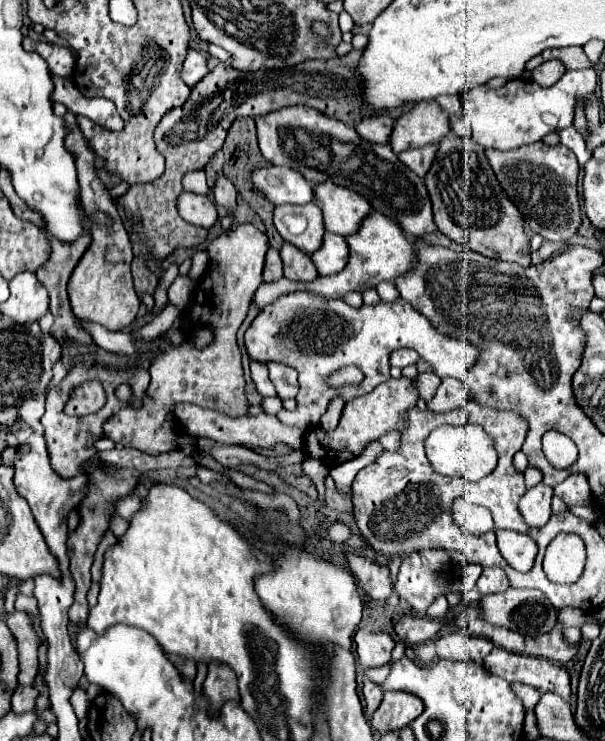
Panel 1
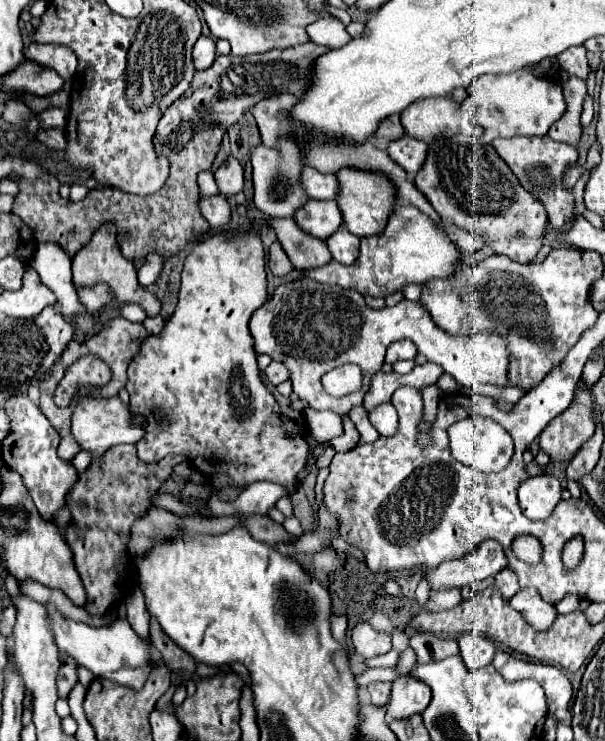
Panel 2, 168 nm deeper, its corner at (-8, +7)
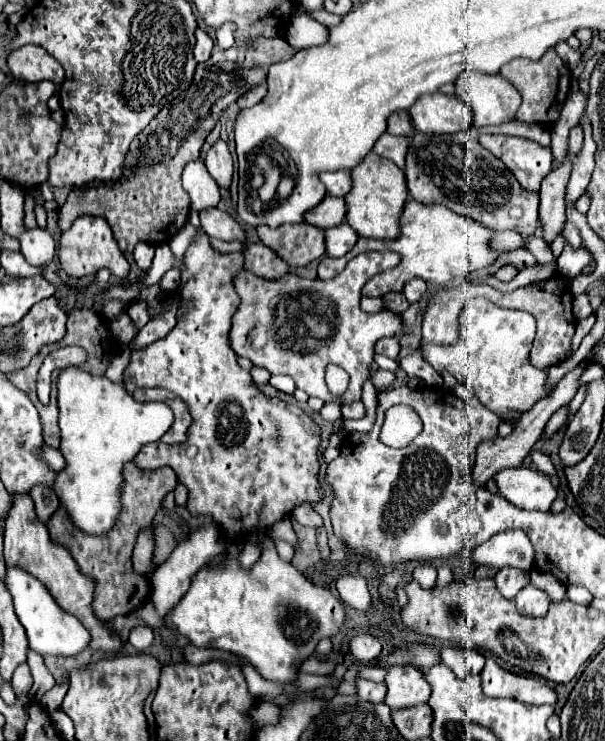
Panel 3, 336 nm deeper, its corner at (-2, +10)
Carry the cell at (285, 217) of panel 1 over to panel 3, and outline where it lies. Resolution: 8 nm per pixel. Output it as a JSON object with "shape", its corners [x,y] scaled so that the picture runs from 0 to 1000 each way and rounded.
{"shape":[[[540,263],[531,271],[531,277],[524,277],[521,282],[514,282],[511,287],[504,287],[504,298],[514,301],[514,304],[521,304],[521,306],[544,309],[544,306],[554,306],[554,304],[567,301],[570,290],[574,290],[570,269]]]}

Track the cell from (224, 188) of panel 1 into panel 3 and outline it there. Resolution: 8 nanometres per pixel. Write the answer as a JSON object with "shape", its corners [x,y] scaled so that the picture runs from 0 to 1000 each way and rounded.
{"shape":[[[362,188],[362,190],[359,190],[359,193],[342,204],[339,223],[342,223],[342,231],[345,231],[349,239],[359,244],[362,252],[375,255],[375,252],[382,250],[385,215],[382,215],[382,206],[379,206],[372,190]]]}

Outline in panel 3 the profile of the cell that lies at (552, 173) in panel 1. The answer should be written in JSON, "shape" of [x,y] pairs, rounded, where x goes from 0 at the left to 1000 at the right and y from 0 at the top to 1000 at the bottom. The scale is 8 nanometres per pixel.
{"shape":[[[795,179],[792,193],[828,215],[871,258],[891,258],[894,244],[911,231],[911,201],[901,201],[874,188],[828,179]]]}

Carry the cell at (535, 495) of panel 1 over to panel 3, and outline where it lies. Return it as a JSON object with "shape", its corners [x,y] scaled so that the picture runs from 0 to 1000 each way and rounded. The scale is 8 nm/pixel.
{"shape":[[[831,633],[815,641],[815,649],[825,657],[825,668],[858,687],[907,690],[921,671],[911,649],[881,633]]]}

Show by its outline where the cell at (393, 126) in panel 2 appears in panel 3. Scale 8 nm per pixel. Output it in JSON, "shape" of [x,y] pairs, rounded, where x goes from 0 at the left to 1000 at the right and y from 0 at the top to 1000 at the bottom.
{"shape":[[[656,150],[643,158],[643,171],[640,179],[646,182],[666,182],[676,185],[683,179],[683,169],[679,169],[679,158],[673,150]]]}

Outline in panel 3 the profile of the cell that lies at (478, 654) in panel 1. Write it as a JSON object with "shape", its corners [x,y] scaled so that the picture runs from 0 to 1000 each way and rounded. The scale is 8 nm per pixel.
{"shape":[[[732,873],[729,876],[729,892],[759,914],[769,916],[772,911],[795,908],[802,897],[802,887],[785,876],[752,876],[752,873]]]}

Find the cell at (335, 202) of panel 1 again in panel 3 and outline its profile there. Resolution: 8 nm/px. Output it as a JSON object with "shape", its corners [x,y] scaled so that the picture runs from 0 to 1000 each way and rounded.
{"shape":[[[610,206],[600,220],[580,228],[583,255],[570,266],[574,274],[574,301],[597,317],[610,323],[656,323],[660,320],[660,293],[673,271],[673,250],[666,231],[650,223],[650,217]]]}

